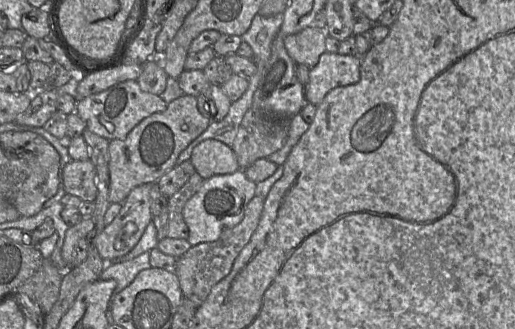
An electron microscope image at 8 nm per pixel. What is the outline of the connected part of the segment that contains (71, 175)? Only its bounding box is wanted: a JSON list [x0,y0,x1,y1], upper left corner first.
[63,159,98,202]

